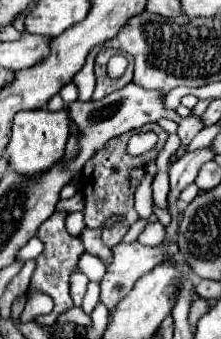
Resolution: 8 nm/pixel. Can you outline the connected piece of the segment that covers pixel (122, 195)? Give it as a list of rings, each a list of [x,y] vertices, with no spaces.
[[[149,124],[147,130],[153,130],[159,134],[159,142],[157,142],[155,150],[133,158],[127,154],[127,140],[131,138],[131,134],[121,134],[117,138],[111,138],[111,142],[107,142],[107,146],[103,146],[103,150],[97,150],[81,172],[81,190],[83,190],[85,202],[87,202],[85,210],[83,210],[85,226],[87,228],[101,228],[101,222],[107,216],[111,216],[111,214],[123,214],[125,216],[125,222],[121,226],[115,226],[113,230],[103,230],[101,238],[103,238],[103,244],[109,248],[119,244],[121,238],[125,236],[127,228],[139,220],[139,214],[133,208],[133,192],[137,190],[137,186],[141,184],[141,180],[147,172],[147,162],[157,160],[159,152],[163,150],[163,146],[167,142],[167,136],[169,136],[159,124]]]

